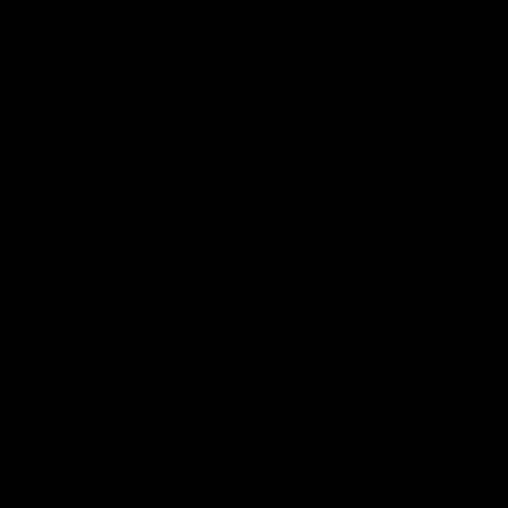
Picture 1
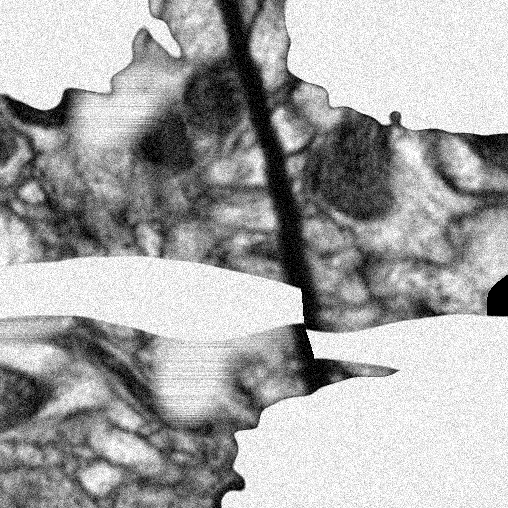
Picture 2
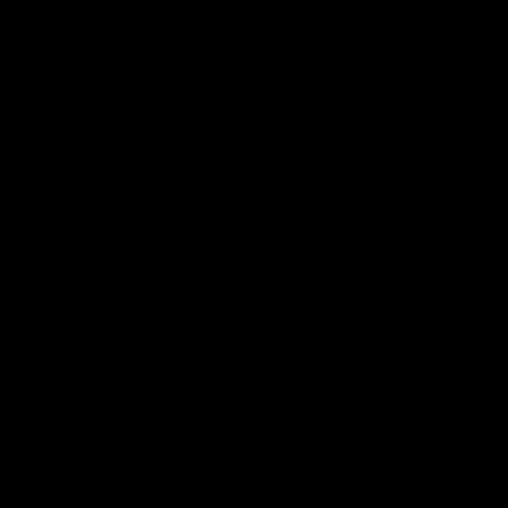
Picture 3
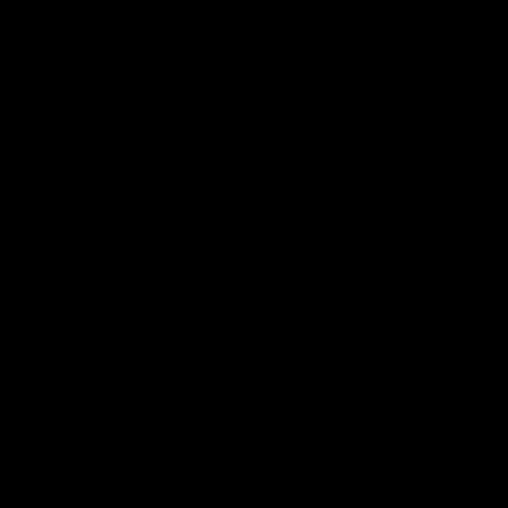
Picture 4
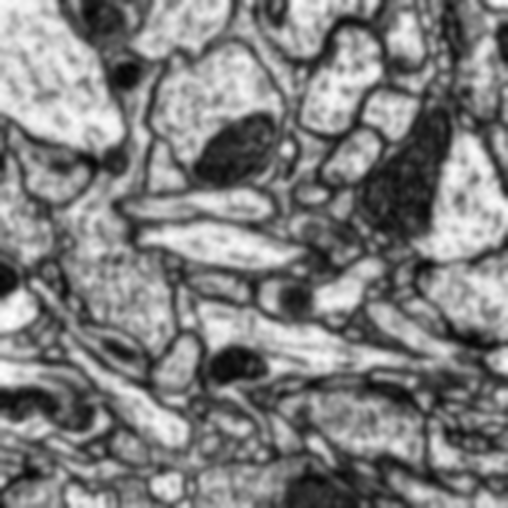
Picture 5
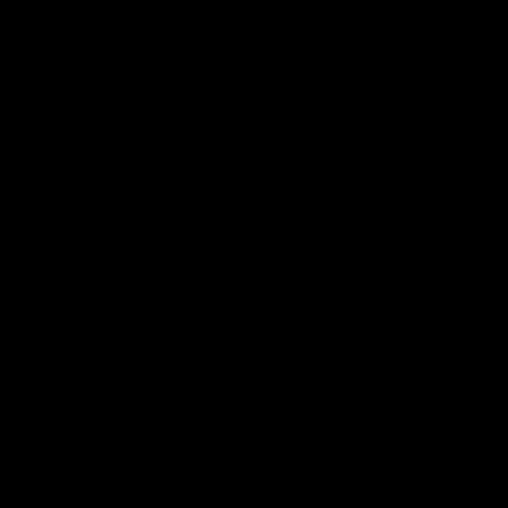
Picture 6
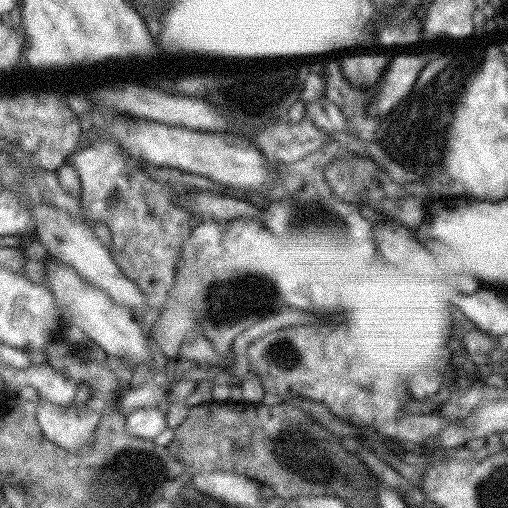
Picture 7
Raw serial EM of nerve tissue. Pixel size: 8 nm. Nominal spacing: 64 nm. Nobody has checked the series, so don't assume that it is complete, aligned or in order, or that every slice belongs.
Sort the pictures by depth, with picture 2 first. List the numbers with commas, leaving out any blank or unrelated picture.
2, 5, 7

